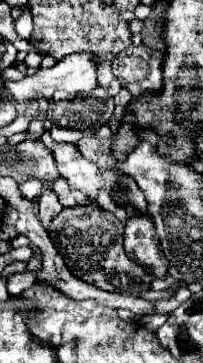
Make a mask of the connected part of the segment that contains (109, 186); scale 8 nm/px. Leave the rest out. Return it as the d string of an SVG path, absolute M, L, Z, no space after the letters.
M44 132L40 140L54 152L60 176L66 178L66 182L72 186L72 190L82 192L88 202L96 202L98 200L98 192L106 190L110 194L112 202L118 204L120 208L124 208L128 212L128 216L144 216L146 214L146 198L144 198L142 190L136 186L136 182L132 178L122 176L122 174L118 174L114 170L108 170L108 168L98 168L94 162L88 162L78 152L78 148L74 144L58 144L58 142L54 142L52 136L50 136L50 132Z

